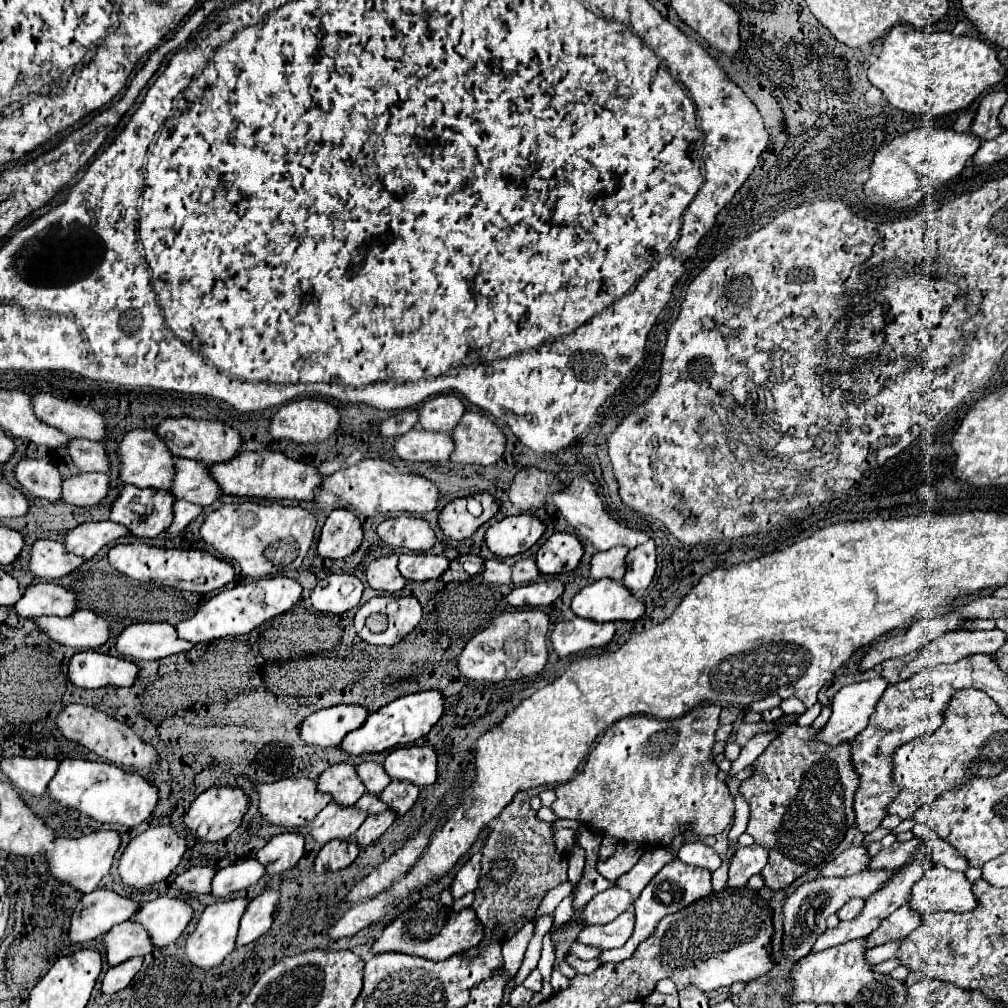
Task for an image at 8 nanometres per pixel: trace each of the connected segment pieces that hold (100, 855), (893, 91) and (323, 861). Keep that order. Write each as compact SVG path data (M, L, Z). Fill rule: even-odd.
M96 831L80 839L56 839L56 847L46 849L44 861L48 865L48 875L60 883L70 883L80 893L90 893L98 887L100 879L110 871L114 853L120 845L120 837L116 831Z
M894 25L884 39L882 53L878 61L870 65L868 79L876 85L884 97L898 109L916 115L926 115L930 118L940 117L966 109L980 93L988 87L1000 83L1006 71L1000 65L994 49L980 39L974 37L954 37L952 33L922 33L912 25Z
M330 841L320 849L314 861L314 871L316 873L340 871L352 865L356 857L358 857L358 845L354 841Z

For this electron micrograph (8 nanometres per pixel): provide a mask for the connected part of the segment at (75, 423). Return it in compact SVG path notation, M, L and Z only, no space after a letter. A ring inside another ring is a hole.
M50 393L32 395L32 409L40 421L50 423L70 437L84 437L90 441L100 441L104 437L104 417L94 409L58 399Z

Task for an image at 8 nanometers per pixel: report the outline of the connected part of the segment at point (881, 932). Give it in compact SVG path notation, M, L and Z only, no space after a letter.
M902 905L900 909L896 909L886 921L882 921L882 925L868 935L868 943L866 945L882 945L900 937L910 935L922 921L922 913L914 913L914 909L910 909L910 905Z

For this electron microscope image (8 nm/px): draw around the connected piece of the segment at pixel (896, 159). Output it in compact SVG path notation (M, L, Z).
M914 129L874 155L870 163L870 179L864 183L864 195L876 197L888 205L898 203L900 207L914 207L924 195L934 193L940 185L954 179L964 169L964 163L978 151L980 143L982 141L976 135L956 133L952 129Z

